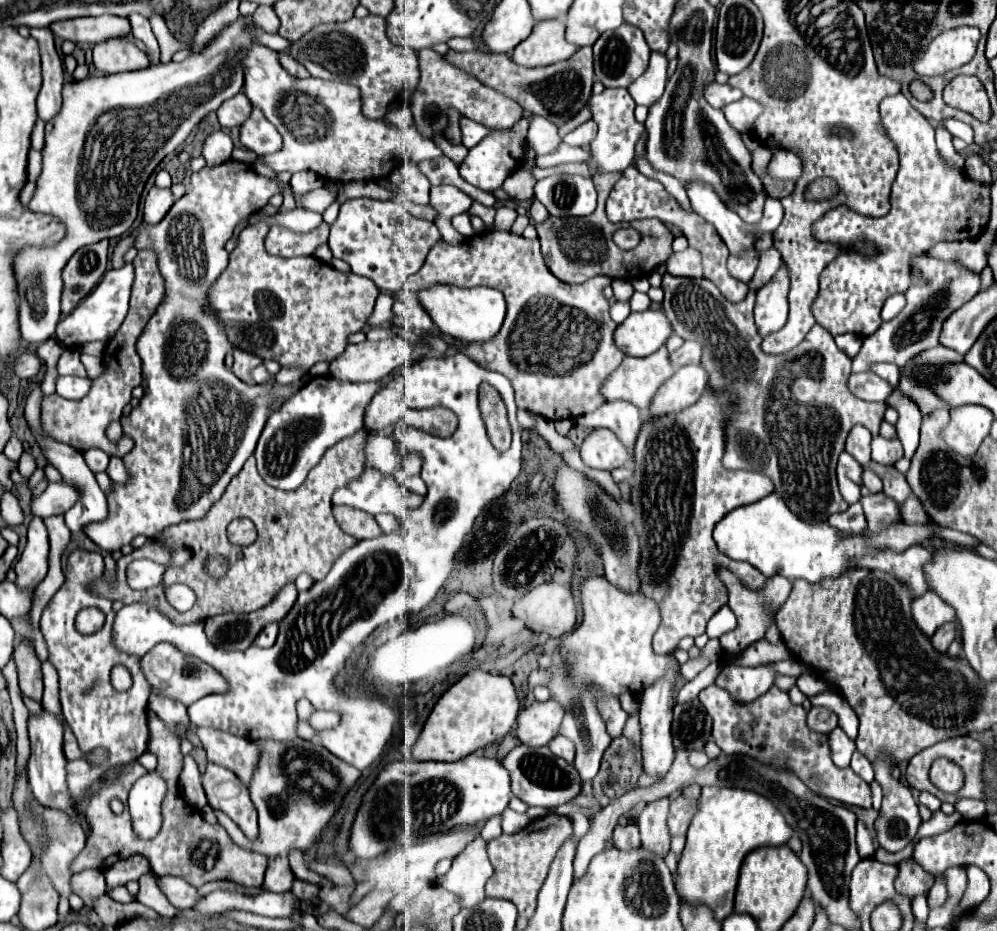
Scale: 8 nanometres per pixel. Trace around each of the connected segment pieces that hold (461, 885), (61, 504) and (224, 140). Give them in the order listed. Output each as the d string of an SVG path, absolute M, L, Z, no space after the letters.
M482 837L474 839L454 861L444 877L436 883L460 899L460 907L476 907L486 893L484 885L492 877L492 863L488 859L486 841Z
M48 483L46 491L32 499L32 513L40 517L50 517L50 515L62 515L70 507L76 505L80 499L80 487L72 483Z
M216 129L212 131L206 141L204 141L204 149L202 149L202 155L206 159L206 165L218 165L218 163L224 163L230 159L230 153L232 153L232 139L228 133L224 133L222 129Z

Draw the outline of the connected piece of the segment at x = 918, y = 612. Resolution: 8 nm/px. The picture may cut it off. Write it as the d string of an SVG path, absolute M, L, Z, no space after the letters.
M928 591L924 597L912 601L912 619L916 627L922 629L924 635L932 637L938 625L954 619L954 611L948 603L944 603L936 593Z

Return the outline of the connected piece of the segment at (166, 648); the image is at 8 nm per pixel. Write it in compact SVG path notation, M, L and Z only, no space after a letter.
M158 643L152 651L148 651L148 655L142 657L142 667L144 667L144 675L148 677L152 689L162 691L164 695L184 703L186 707L206 695L228 691L226 679L216 669L212 669L208 663L192 655L184 655L178 647L172 647L170 643Z

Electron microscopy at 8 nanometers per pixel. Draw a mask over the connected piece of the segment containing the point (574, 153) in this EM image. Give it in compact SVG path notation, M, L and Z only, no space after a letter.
M560 143L556 151L548 153L548 155L540 155L536 157L536 165L538 167L554 167L560 163L572 163L572 161L586 161L590 157L588 151L580 149L580 147L568 147L566 143Z

